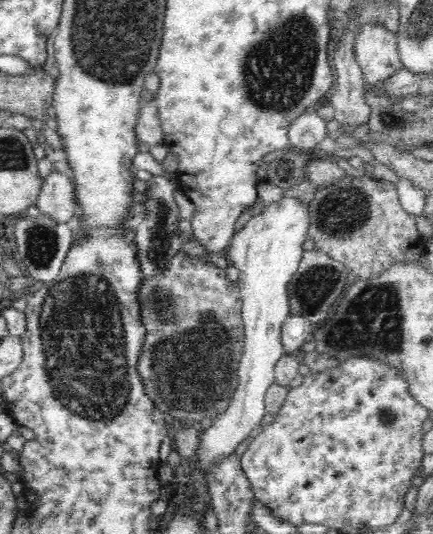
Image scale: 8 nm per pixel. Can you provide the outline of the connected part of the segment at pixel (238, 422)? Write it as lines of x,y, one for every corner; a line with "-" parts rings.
284,197
280,203
266,203
261,213
253,215
235,233
225,250
227,261
239,269
237,282
242,295
244,348
237,368
237,387
229,407
214,417
211,427
201,429
197,449
188,463
189,473
199,471
203,481
220,462
235,455
235,449
252,435
253,429
262,423
263,416
267,414
264,399
275,382
276,363
286,354
281,329
290,316
287,284
304,252
302,245
308,228
307,208
308,205
295,198

